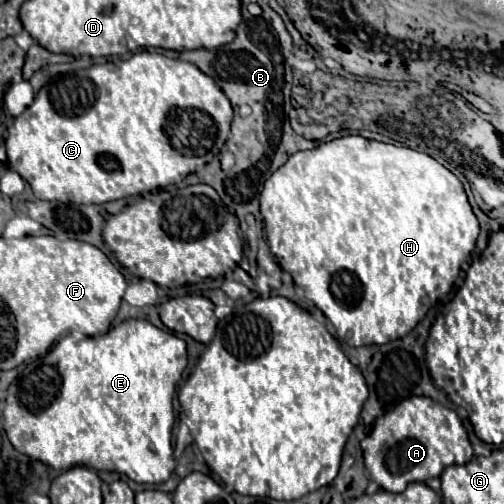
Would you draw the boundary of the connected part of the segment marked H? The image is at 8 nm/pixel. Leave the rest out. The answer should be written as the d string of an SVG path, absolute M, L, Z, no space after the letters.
M360 135L332 139L310 151L294 153L264 183L264 189L260 193L260 213L264 217L264 229L266 229L266 239L268 239L270 251L276 255L280 267L292 275L294 283L304 291L304 295L310 301L314 301L314 305L332 321L338 337L352 347L362 347L362 345L372 345L372 343L382 345L392 339L400 339L408 331L412 331L416 327L416 323L428 313L428 309L442 295L450 293L450 289L462 269L470 267L472 249L476 245L478 231L480 231L478 219L468 203L464 187L452 171L448 171L444 165L440 165L436 159L432 159L426 153L418 153L418 151L414 151L410 147L402 147L402 145L390 145L390 143L366 139Z

